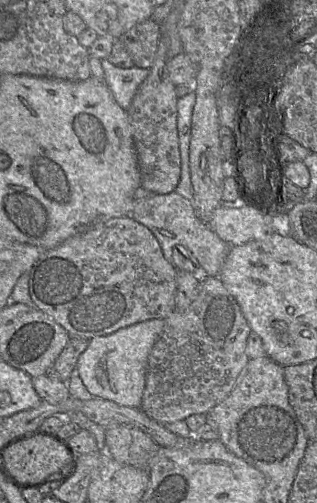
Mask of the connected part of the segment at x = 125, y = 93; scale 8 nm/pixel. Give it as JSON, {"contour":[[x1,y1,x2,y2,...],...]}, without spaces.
{"contour":[[108,59,101,60,104,71,104,83,113,93,117,104,126,112,139,86,149,75,148,69,133,66,122,69,113,65]]}

